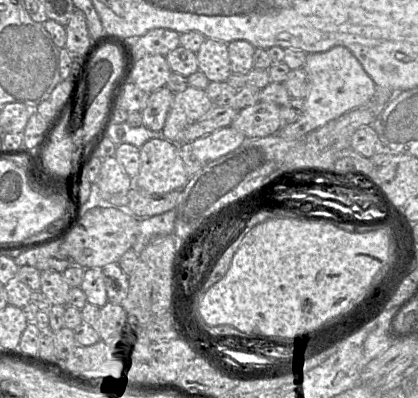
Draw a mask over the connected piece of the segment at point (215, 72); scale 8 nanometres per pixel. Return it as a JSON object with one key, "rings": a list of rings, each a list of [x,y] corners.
{"rings":[[[207,38],[196,52],[199,70],[210,82],[224,82],[232,74],[228,43]]]}

